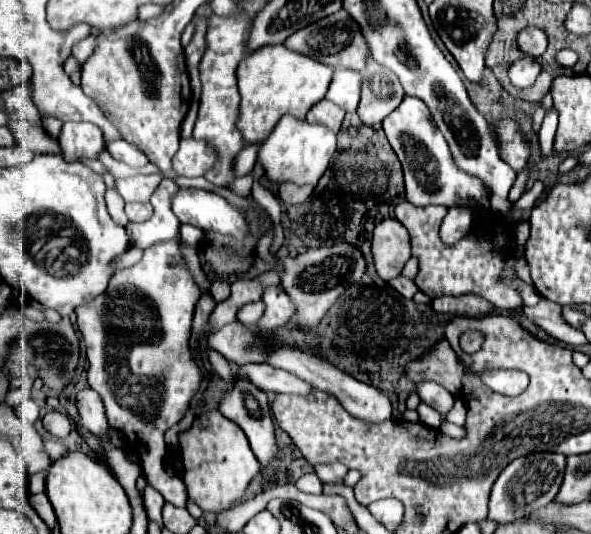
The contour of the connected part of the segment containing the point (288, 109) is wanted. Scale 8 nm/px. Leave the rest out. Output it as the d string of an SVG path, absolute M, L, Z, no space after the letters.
M265 45L249 53L237 67L237 81L241 93L241 115L237 127L243 133L245 143L263 143L281 115L291 113L295 117L305 117L307 111L321 101L327 93L329 81L333 77L333 67L321 65L303 53L297 53L281 45Z

